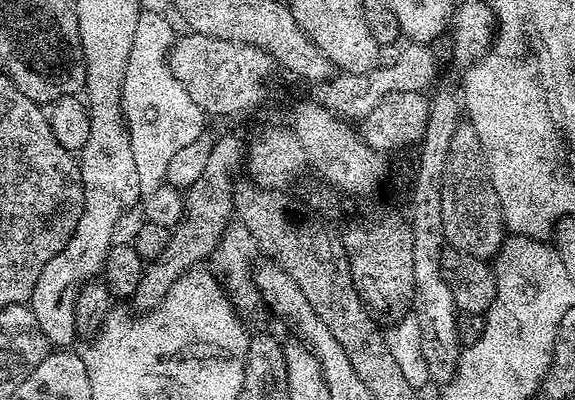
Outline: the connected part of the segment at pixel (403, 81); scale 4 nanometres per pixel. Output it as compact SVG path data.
M409 41L401 47L399 58L395 65L384 68L380 65L372 67L367 73L337 73L324 84L325 92L319 95L320 102L324 103L339 119L346 121L364 121L367 113L387 93L422 93L430 90L429 85L437 73L437 55L432 51L430 44L425 41Z

